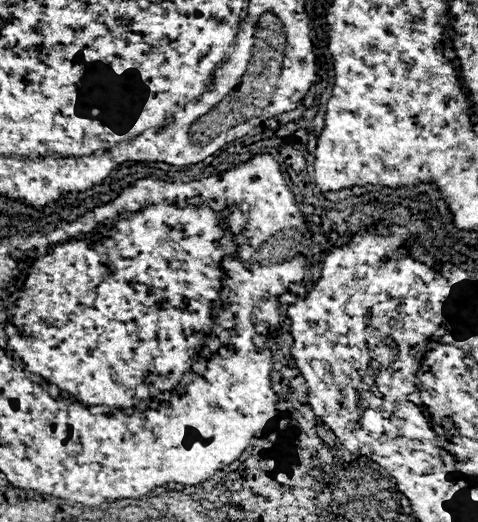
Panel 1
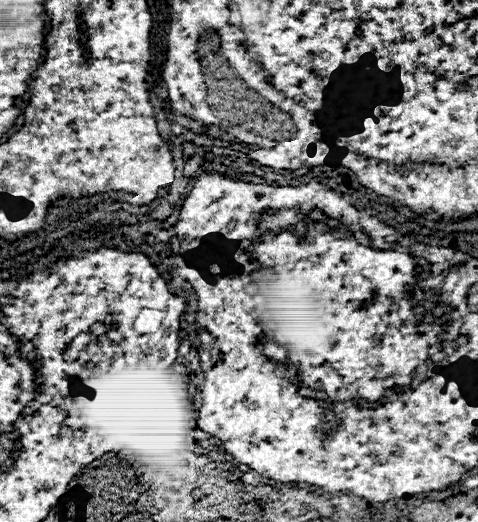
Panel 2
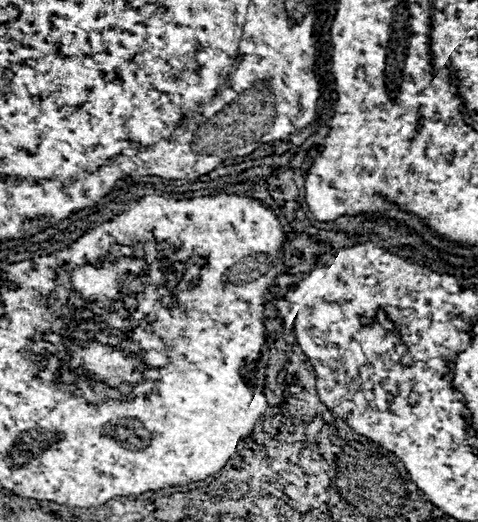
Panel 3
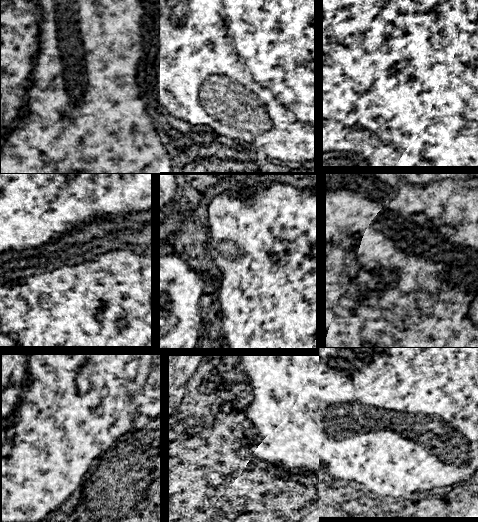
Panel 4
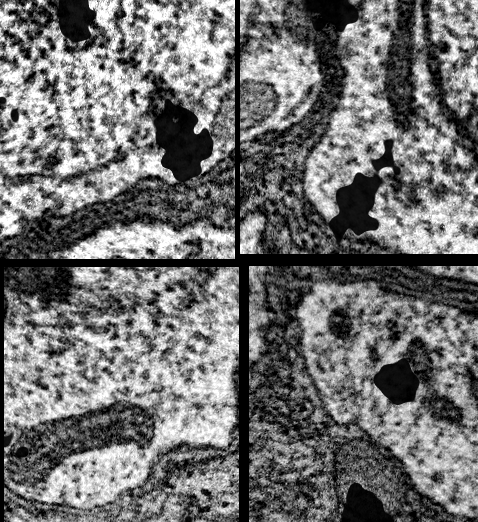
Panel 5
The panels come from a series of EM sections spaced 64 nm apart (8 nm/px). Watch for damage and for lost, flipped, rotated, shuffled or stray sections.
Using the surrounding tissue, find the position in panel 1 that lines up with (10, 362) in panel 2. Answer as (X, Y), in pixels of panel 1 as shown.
(456, 363)

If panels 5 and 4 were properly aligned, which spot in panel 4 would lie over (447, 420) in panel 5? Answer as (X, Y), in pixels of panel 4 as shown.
(45, 414)

